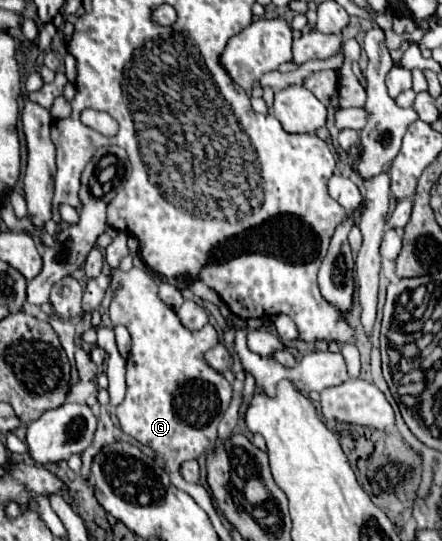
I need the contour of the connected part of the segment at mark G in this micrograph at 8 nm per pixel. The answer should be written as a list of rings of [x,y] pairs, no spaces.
[[[119,231],[113,243],[105,249],[105,261],[111,269],[115,269],[115,273],[111,275],[109,315],[113,325],[127,327],[131,335],[131,351],[127,357],[127,395],[123,403],[117,405],[115,415],[123,433],[131,435],[141,445],[153,449],[165,461],[165,467],[171,473],[179,473],[181,463],[199,459],[217,441],[217,425],[231,401],[229,381],[219,371],[209,367],[209,363],[205,363],[205,351],[219,343],[219,333],[211,323],[207,323],[201,331],[189,331],[181,323],[175,309],[161,301],[159,287],[147,269],[131,267],[129,271],[123,271],[119,267],[125,255],[129,255],[127,235],[125,231]]]

